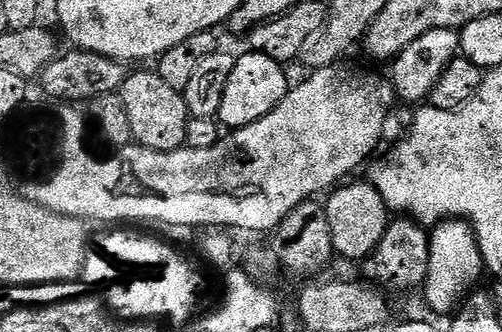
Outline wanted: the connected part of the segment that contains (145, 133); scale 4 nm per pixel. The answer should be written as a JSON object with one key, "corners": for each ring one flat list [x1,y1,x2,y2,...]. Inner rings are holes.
{"corners":[[155,72,149,74,129,73,128,79,118,91,126,112,130,115,130,132,133,139,145,150,174,152,186,143,186,124,189,120,186,100,183,94,174,92]]}

